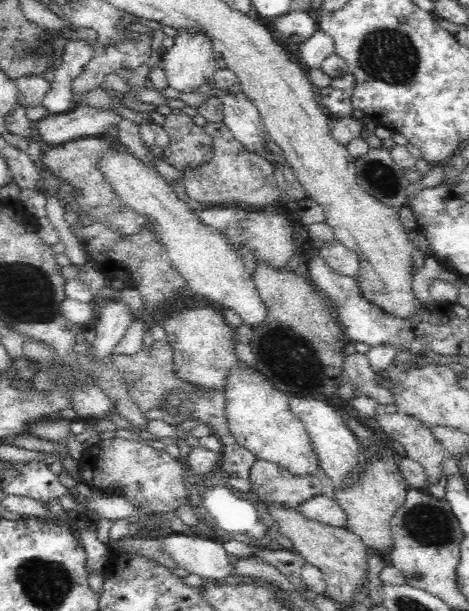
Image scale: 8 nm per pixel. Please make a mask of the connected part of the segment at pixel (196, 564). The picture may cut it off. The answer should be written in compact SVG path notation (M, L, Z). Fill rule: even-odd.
M186 533L168 534L163 540L163 551L171 554L177 566L188 570L190 575L198 575L204 579L221 579L234 575L234 564L230 562L230 555L223 544L213 538Z

